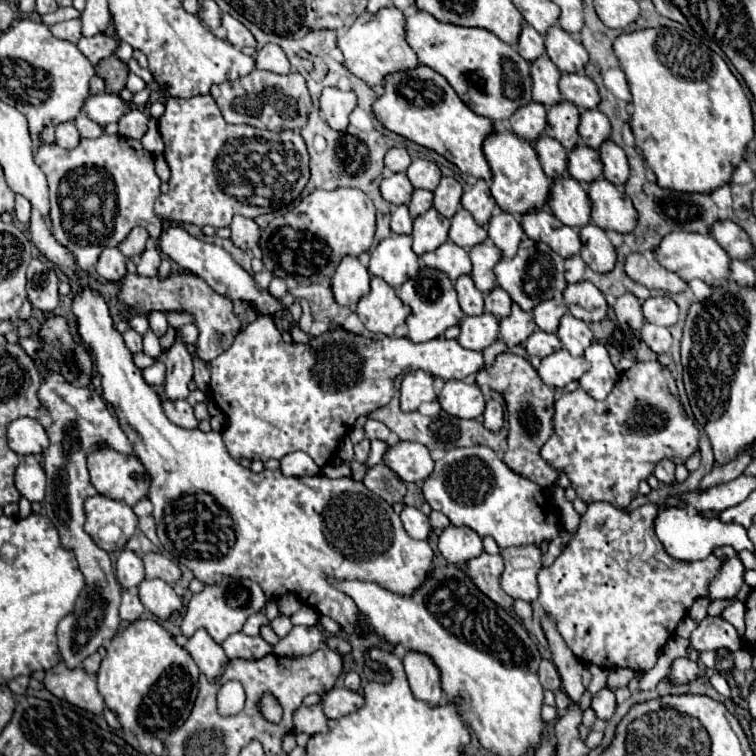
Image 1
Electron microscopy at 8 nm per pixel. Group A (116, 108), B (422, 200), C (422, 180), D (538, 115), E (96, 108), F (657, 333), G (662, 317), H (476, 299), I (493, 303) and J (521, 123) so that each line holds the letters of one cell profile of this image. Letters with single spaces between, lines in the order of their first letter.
A E
B
C
D J
F
G
H
I

